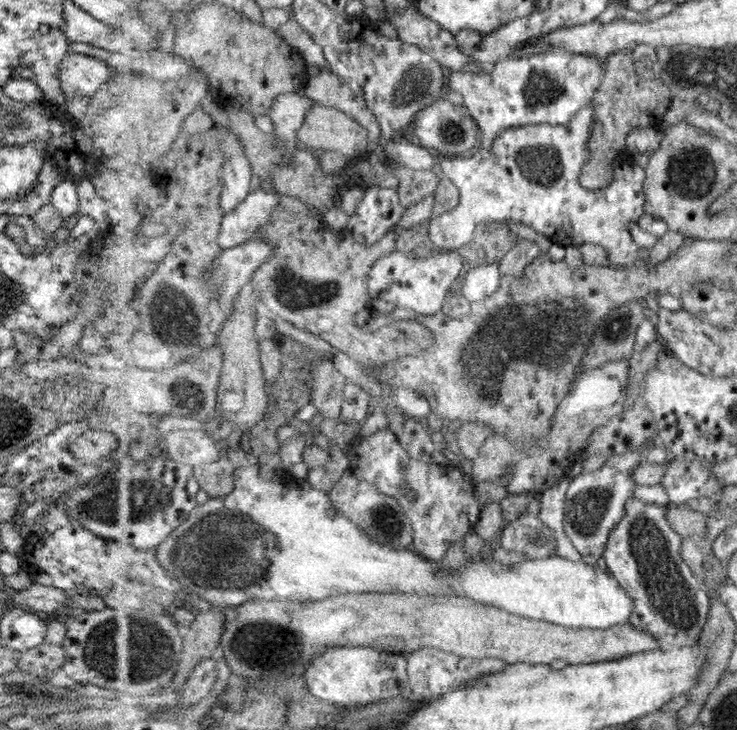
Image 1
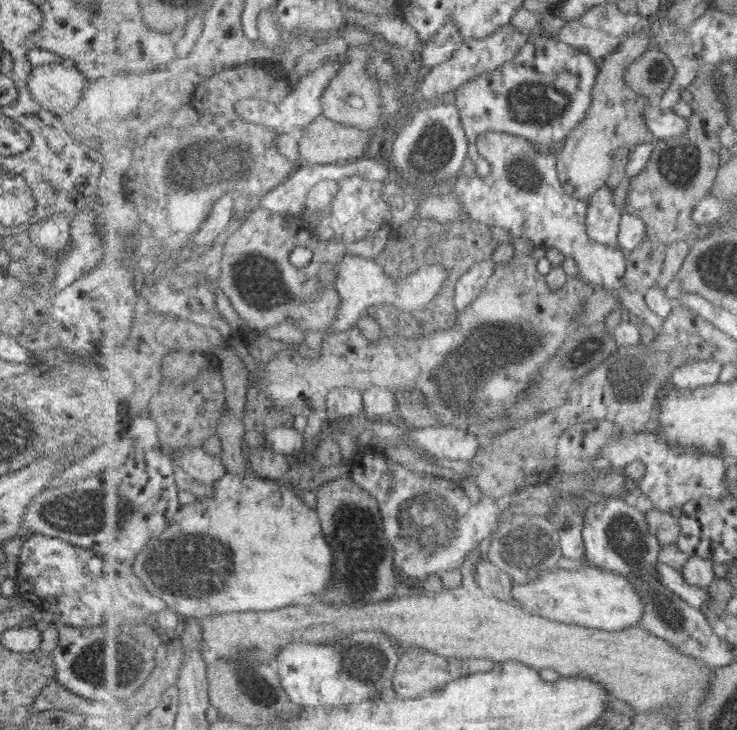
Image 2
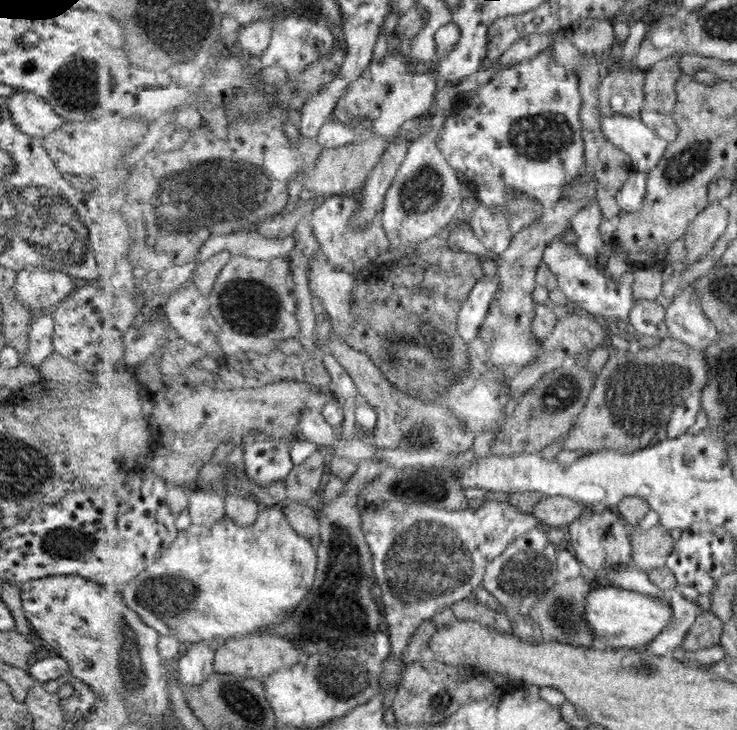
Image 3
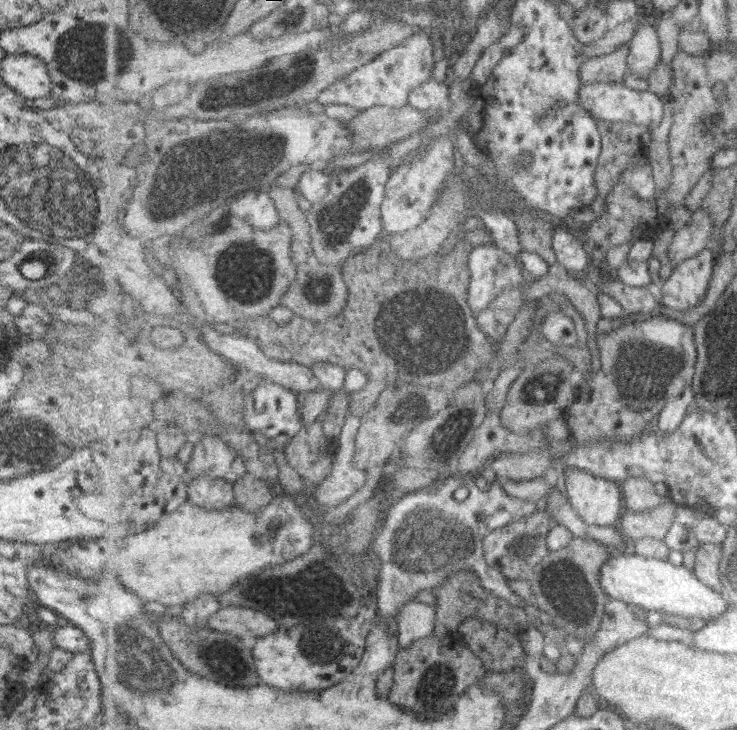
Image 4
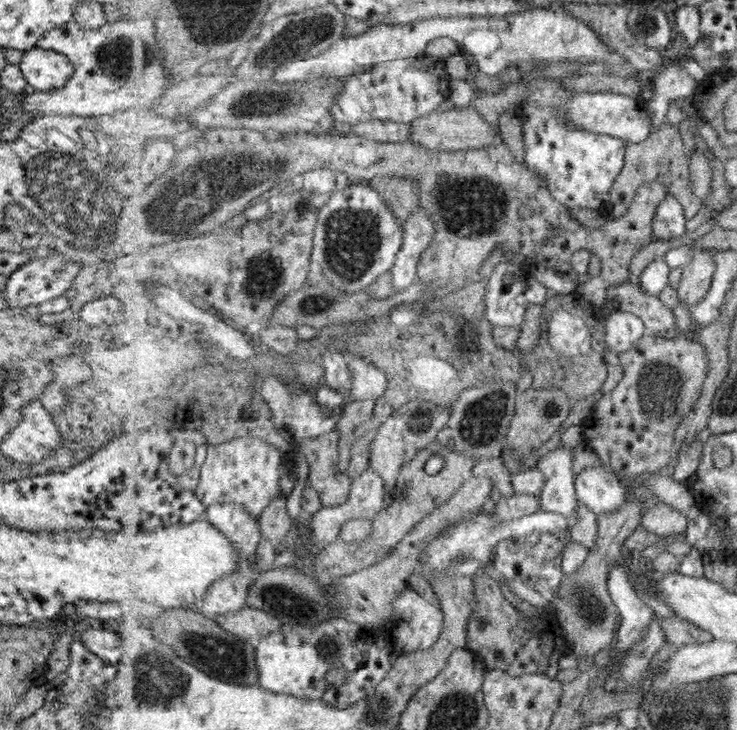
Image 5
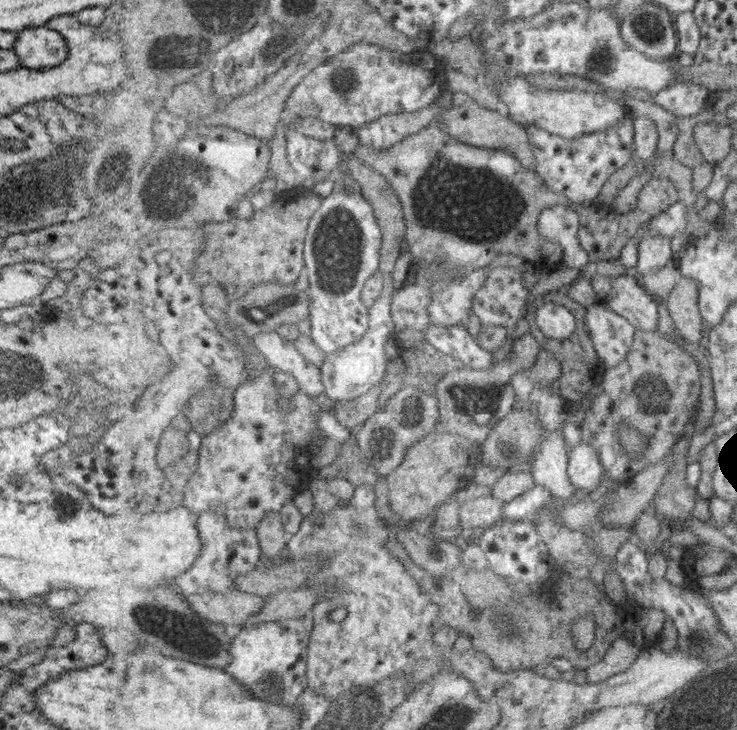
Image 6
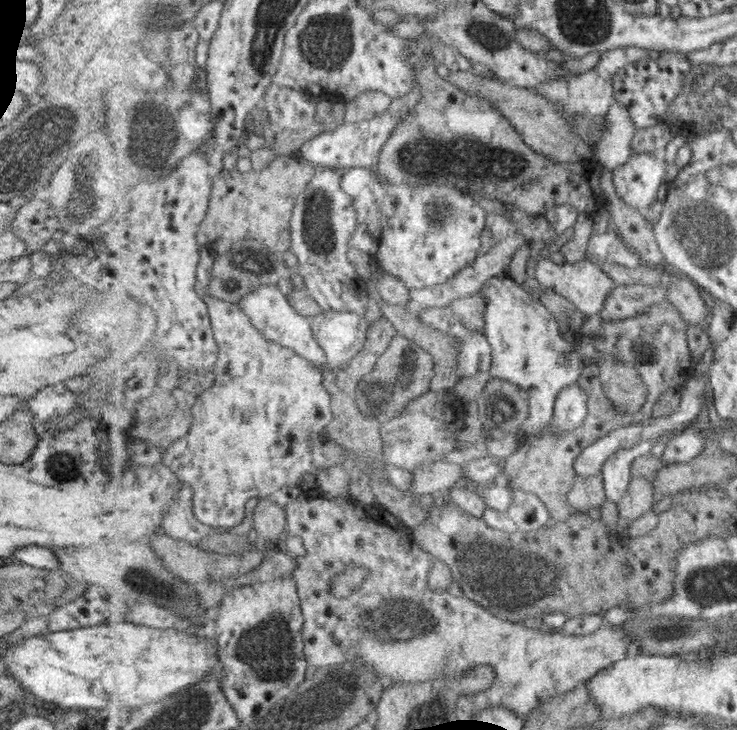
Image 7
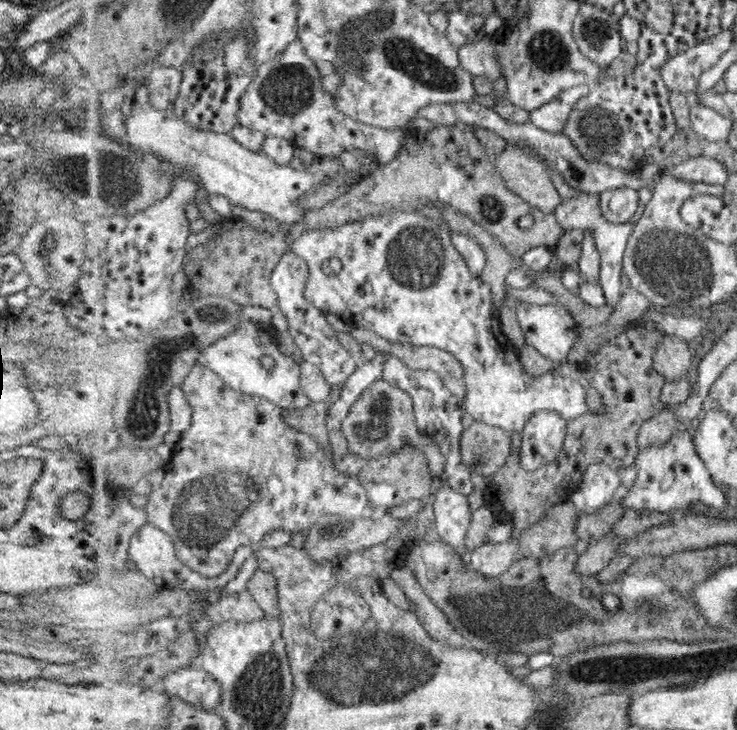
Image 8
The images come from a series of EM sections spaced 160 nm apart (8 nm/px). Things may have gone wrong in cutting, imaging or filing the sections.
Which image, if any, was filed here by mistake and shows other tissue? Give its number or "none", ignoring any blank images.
none

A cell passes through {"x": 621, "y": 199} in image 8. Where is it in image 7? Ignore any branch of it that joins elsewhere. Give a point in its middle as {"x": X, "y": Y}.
{"x": 638, "y": 182}

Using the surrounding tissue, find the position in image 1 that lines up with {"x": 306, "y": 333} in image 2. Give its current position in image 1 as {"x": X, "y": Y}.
{"x": 320, "y": 323}

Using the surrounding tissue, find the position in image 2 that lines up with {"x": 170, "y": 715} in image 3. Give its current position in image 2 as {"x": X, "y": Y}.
{"x": 169, "y": 684}

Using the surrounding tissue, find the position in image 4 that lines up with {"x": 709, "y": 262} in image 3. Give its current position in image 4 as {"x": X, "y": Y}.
{"x": 714, "y": 238}

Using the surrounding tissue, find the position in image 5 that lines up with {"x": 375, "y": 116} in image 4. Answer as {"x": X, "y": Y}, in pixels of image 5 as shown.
{"x": 401, "y": 126}

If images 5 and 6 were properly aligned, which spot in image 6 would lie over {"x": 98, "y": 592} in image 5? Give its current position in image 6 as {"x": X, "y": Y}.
{"x": 90, "y": 580}

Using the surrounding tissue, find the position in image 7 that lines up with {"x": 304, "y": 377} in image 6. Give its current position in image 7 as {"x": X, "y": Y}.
{"x": 295, "y": 339}

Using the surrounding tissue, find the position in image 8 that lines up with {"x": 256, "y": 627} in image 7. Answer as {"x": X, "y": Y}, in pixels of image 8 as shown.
{"x": 246, "y": 678}

